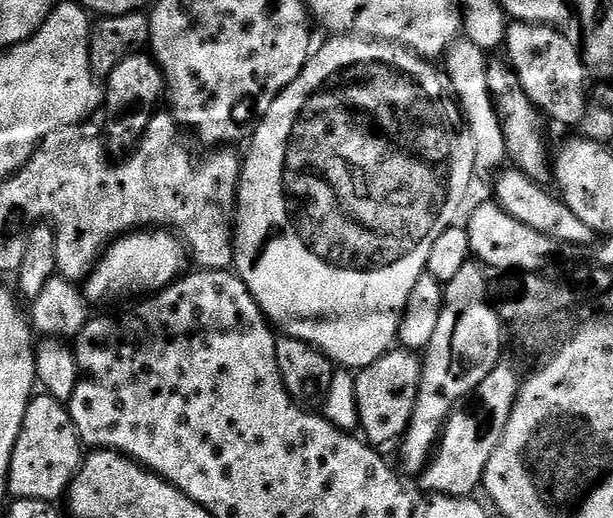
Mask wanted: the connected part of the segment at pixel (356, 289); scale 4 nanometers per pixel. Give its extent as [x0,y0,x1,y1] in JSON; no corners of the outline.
[233,34,475,370]

